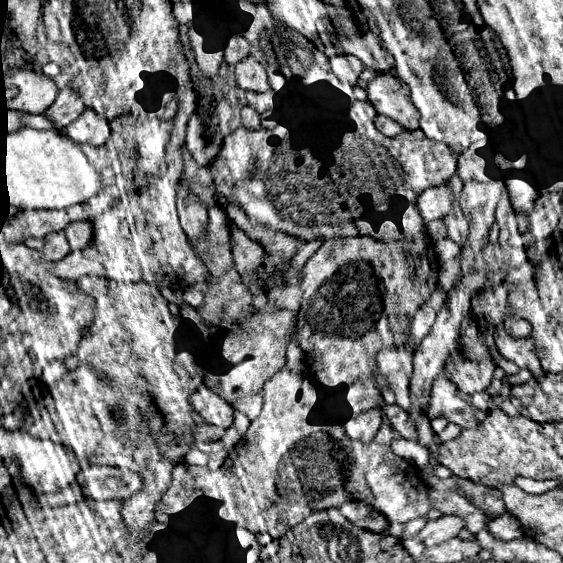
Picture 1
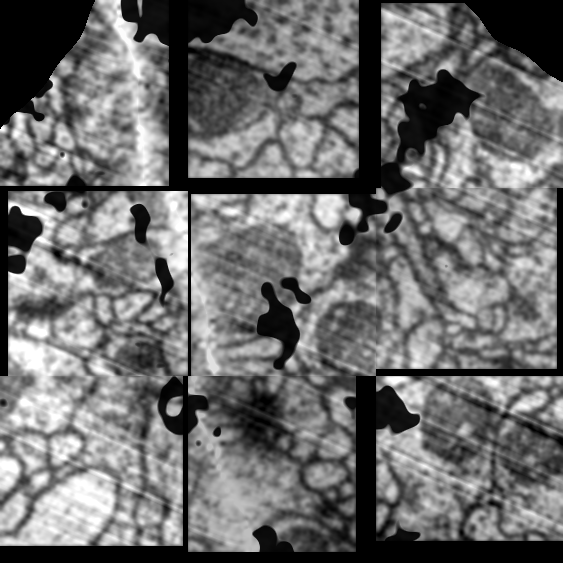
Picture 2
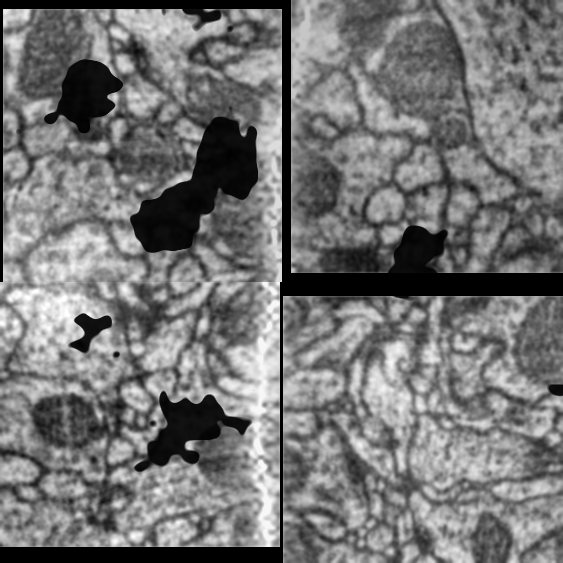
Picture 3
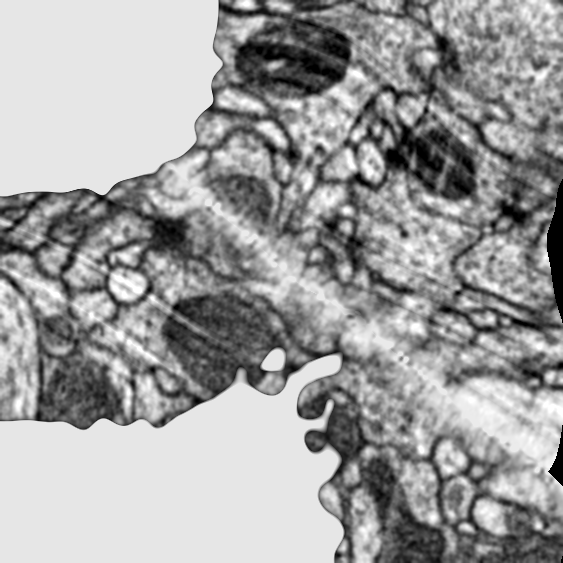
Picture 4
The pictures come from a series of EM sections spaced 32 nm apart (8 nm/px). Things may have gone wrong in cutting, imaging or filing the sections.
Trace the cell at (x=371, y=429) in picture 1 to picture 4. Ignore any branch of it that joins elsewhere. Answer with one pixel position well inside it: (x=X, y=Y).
(x=232, y=100)

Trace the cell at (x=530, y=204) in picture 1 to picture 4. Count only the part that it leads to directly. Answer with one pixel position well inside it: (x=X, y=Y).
(x=53, y=255)

